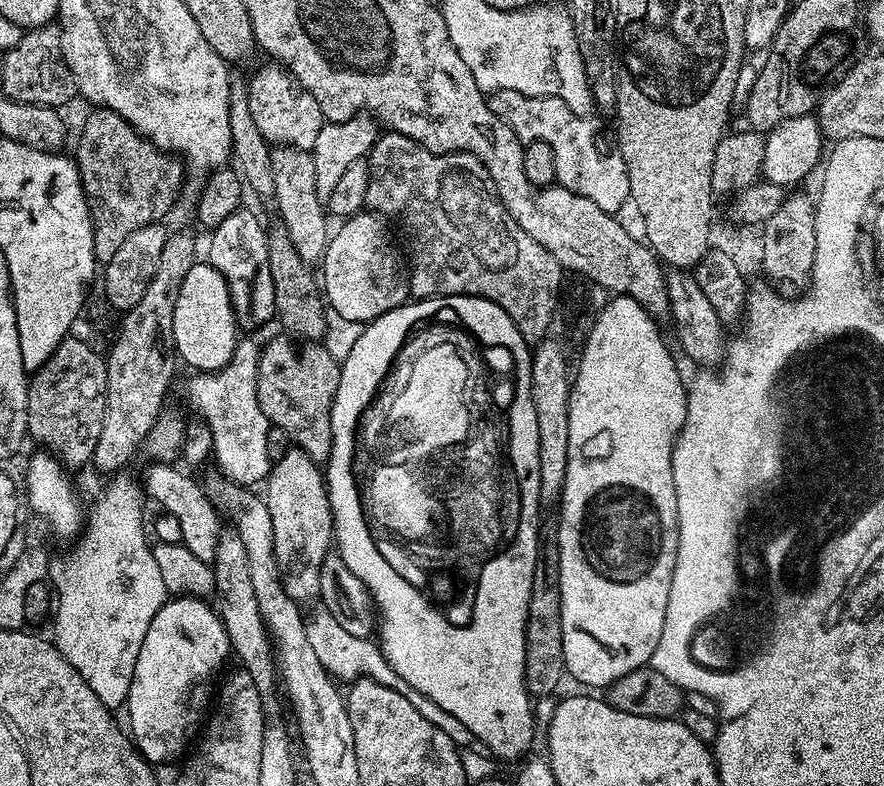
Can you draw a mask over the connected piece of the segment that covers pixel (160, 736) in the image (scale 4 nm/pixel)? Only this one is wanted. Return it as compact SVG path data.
M190 595L169 598L142 638L136 678L130 682L127 731L139 753L152 766L185 755L184 747L196 732L208 704L208 683L230 656L223 619L203 599Z

